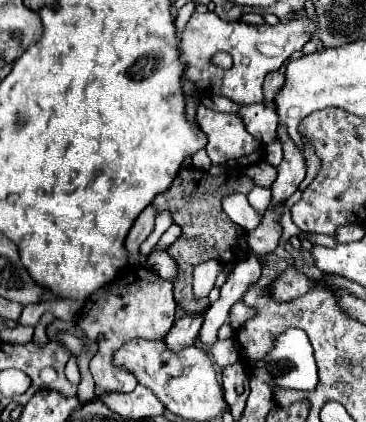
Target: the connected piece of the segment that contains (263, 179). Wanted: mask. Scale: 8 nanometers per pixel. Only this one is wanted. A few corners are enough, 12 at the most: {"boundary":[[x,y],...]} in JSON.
{"boundary":[[257,162],[245,170],[257,186],[269,188],[277,170],[267,162]]}

